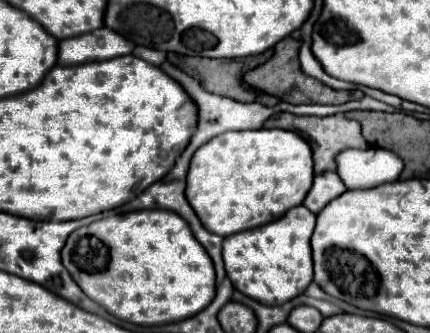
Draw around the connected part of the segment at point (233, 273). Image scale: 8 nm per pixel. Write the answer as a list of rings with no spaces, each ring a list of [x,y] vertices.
[[[298,205],[272,223],[224,237],[222,257],[232,285],[246,297],[264,305],[282,305],[302,295],[312,283],[310,237],[314,223],[316,215],[304,209],[304,205]]]

